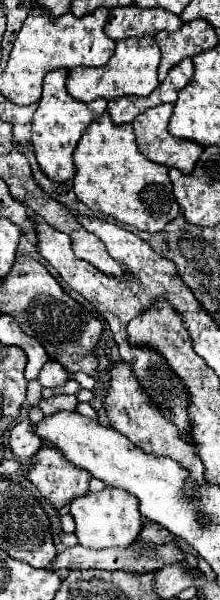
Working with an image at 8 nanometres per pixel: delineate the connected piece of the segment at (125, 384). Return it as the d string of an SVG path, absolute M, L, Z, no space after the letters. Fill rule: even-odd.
M119 363L117 367L113 367L109 395L105 399L105 409L111 419L111 427L115 427L125 437L129 437L137 447L153 455L165 455L165 457L177 459L177 463L181 463L183 467L191 471L191 479L195 483L203 481L203 463L199 455L195 453L193 445L189 445L185 439L179 437L179 429L175 427L175 423L167 421L159 409L149 405L149 397L141 391L137 379L133 379L131 367L127 363Z

